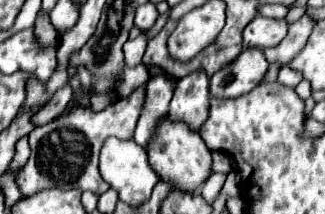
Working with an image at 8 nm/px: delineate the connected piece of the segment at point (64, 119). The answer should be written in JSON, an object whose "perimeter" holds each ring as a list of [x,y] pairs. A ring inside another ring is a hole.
{"perimeter":[[[146,83],[136,91],[132,91],[132,95],[116,99],[100,113],[92,111],[90,107],[76,105],[64,111],[54,121],[36,127],[28,137],[32,155],[26,167],[16,175],[16,183],[22,195],[28,197],[40,189],[52,189],[52,187],[82,189],[82,191],[92,191],[96,195],[104,193],[110,185],[100,177],[100,171],[98,171],[100,149],[104,141],[112,135],[120,139],[132,139],[136,121],[144,107],[144,99],[146,99]]]}

